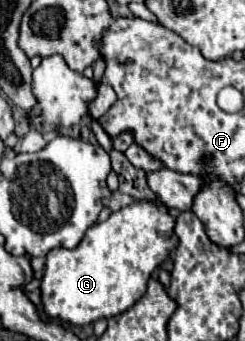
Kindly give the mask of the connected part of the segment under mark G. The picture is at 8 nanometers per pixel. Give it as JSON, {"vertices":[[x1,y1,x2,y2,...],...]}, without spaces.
{"vertices":[[139,201,111,213,107,221,91,225,75,249,51,249,41,279,45,315,61,317,71,325,87,325,127,311,143,297,155,267,175,249,171,225,175,225,175,217,165,207,159,209,149,201]]}

